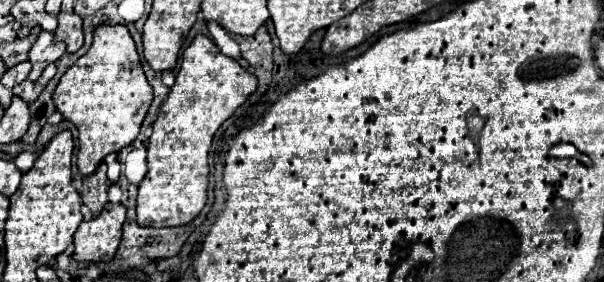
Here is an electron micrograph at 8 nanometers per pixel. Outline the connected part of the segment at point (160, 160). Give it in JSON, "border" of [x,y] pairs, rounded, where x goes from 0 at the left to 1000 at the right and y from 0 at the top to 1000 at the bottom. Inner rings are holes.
{"border":[[[328,124],[305,181],[291,294],[265,379],[245,507],[245,613],[228,656],[228,798],[295,805],[315,791],[341,720],[344,535],[361,450],[424,323],[424,273],[384,202],[364,188],[358,152]]]}

